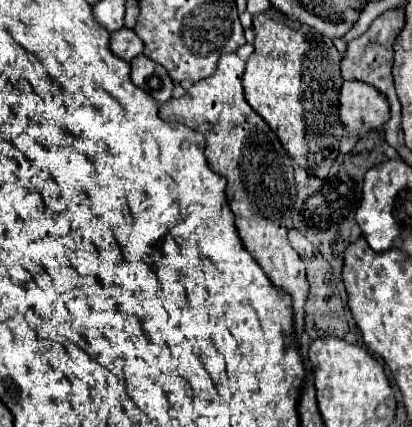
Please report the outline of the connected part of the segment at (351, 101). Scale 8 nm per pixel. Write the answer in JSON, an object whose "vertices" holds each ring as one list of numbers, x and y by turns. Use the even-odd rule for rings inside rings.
{"vertices":[[343,82,339,96,339,114,347,132,363,134,367,130,381,128,389,118,389,102,375,86,365,82]]}

